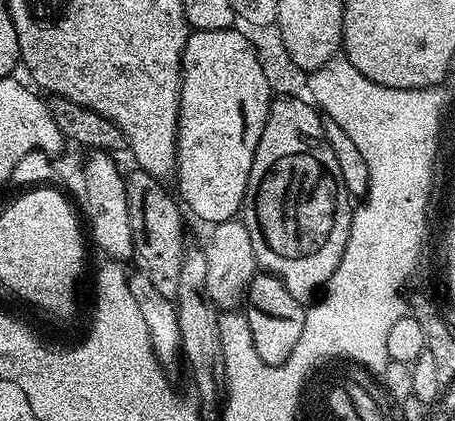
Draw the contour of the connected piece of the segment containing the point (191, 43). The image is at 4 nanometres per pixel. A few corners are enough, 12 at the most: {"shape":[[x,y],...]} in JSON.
{"shape":[[188,32],[175,152],[190,216],[242,210],[273,100],[246,32]]}

